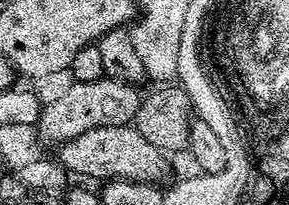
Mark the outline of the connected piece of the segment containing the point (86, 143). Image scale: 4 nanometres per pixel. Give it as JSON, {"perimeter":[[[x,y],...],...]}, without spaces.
{"perimeter":[[[132,124],[93,128],[91,132],[83,132],[83,136],[75,136],[75,140],[62,142],[59,153],[59,162],[73,176],[82,174],[85,178],[161,184],[169,174],[166,151],[151,144],[151,140],[143,140],[143,136]]]}

